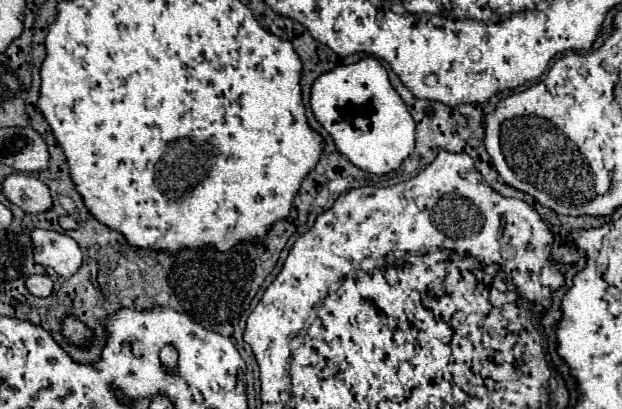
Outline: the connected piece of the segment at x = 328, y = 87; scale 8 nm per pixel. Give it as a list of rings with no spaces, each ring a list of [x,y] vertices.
[[[364,57],[352,65],[340,65],[316,79],[310,107],[320,125],[332,135],[338,151],[358,169],[384,175],[400,167],[414,151],[416,123],[404,101],[388,83],[388,73],[374,57]]]

